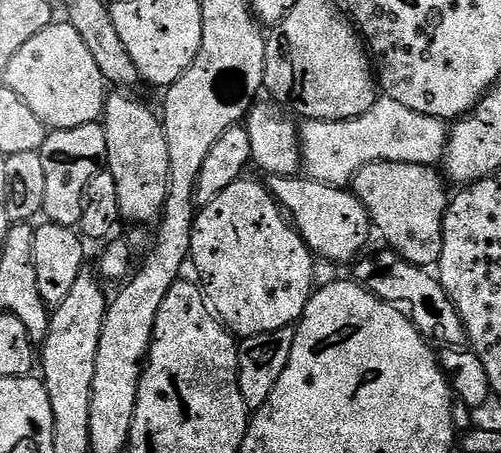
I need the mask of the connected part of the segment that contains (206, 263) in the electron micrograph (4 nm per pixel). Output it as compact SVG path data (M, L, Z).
M239 180L228 184L228 188L224 188L224 192L220 192L220 196L216 196L210 202L205 203L195 213L194 226L190 229L189 261L192 263L192 266L194 262L195 272L202 274L202 278L200 277L200 285L215 315L220 319L222 325L239 339L251 338L264 332L276 332L285 326L294 326L301 319L310 295L316 289L316 283L314 283L314 262L316 263L316 258L310 247L306 245L306 241L304 241L302 235L294 229L291 219L284 213L283 207L280 205L278 199L270 193L269 189L263 183L261 186L258 182L246 181Z

